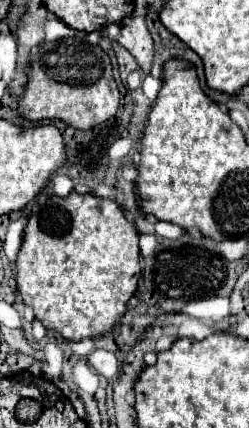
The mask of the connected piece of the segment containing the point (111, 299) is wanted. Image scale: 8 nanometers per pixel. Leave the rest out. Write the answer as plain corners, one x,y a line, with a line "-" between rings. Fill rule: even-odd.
72,191
68,197
48,197
48,201
44,205
40,205
38,211
32,211
32,215
28,217
28,223
24,227
24,235
22,235
22,247
18,251
16,257
16,287
24,299
24,305
34,309
34,317
38,321
44,323
46,329
52,329
56,333
60,333
66,341
80,341
86,337
96,337
96,335
104,335
110,333
114,329
114,325
122,319
122,315
126,313
126,303
132,299
132,295
136,293
138,287
138,279
140,279
140,249
138,249
138,231
136,227
124,217
124,211
120,209
120,205
112,199
100,199
96,195
80,195
76,191

